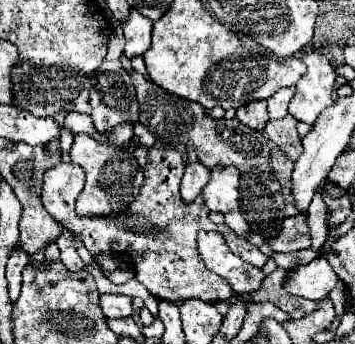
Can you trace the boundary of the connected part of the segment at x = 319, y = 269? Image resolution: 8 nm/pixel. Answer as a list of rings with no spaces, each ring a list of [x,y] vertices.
[[[317,257],[309,265],[301,265],[287,273],[283,287],[289,295],[303,297],[309,301],[321,301],[337,285],[339,277],[333,273],[325,257]]]

